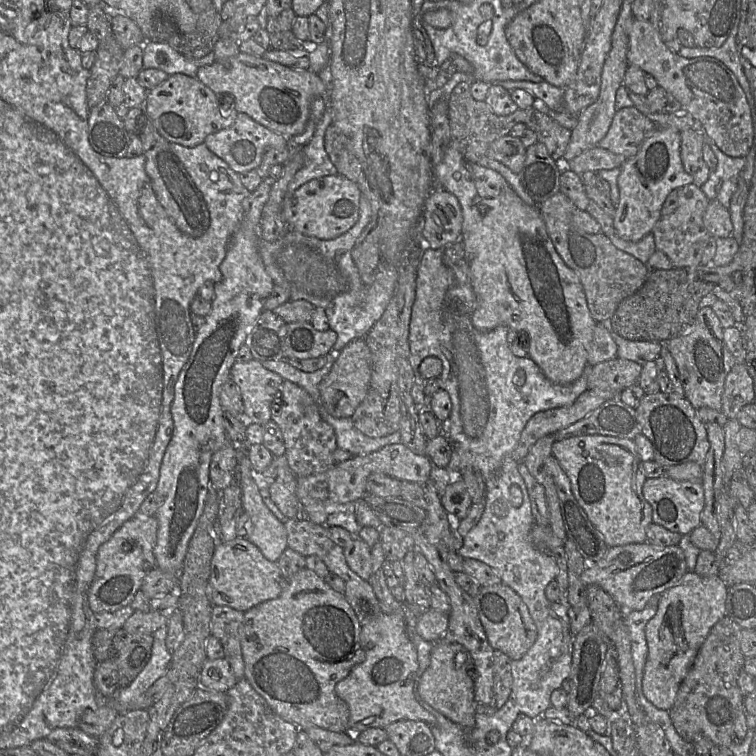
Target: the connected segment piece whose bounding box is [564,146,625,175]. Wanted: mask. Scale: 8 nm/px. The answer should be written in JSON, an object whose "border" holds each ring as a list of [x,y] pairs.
{"border":[[[595,146],[564,163],[564,166],[566,169],[581,175],[587,171],[599,172],[601,170],[620,168],[624,161],[625,159],[623,157],[604,148]]]}

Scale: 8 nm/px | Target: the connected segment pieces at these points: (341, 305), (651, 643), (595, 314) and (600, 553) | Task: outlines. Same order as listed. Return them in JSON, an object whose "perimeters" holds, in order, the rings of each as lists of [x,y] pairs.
{"perimeters":[[[[361,195],[358,221],[347,232],[335,239],[322,240],[291,229],[275,241],[261,240],[259,244],[261,260],[274,284],[288,289],[290,300],[306,300],[316,308],[323,308],[330,329],[337,333],[337,340],[327,355],[327,363],[315,372],[301,371],[282,359],[262,361],[261,364],[264,368],[279,374],[284,380],[291,381],[305,389],[317,405],[322,419],[333,427],[337,448],[346,450],[354,456],[378,451],[386,445],[402,443],[399,431],[384,437],[372,438],[359,431],[351,418],[333,417],[325,409],[319,390],[320,382],[330,372],[335,362],[336,353],[350,341],[366,336],[381,318],[397,285],[398,270],[396,266],[381,261],[373,283],[367,286],[362,282],[354,263],[352,249],[370,219],[370,203],[366,196]]],[[[686,572],[681,580],[661,594],[656,614],[645,627],[647,658],[644,665],[642,692],[658,709],[669,711],[681,682],[686,677],[695,657],[712,627],[726,615],[727,586],[719,576],[702,577]]],[[[562,192],[539,205],[547,233],[561,259],[579,277],[591,316],[597,323],[610,320],[618,305],[638,291],[650,271],[634,256],[617,249],[603,233],[589,234],[578,230],[572,223],[576,206]]],[[[553,455],[547,459],[547,466],[557,488],[567,540],[575,544],[585,561],[585,567],[595,565],[605,556],[609,547],[577,502],[569,477]]]]}

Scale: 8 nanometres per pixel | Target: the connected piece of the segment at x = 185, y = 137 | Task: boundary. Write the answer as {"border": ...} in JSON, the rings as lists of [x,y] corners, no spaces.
{"border":[[[173,74],[147,92],[143,110],[157,132],[171,143],[186,147],[203,144],[206,137],[230,127],[239,112],[222,105],[221,98],[195,77]]]}

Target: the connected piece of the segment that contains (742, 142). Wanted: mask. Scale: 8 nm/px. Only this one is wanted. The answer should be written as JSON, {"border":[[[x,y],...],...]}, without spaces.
{"border":[[[634,18],[628,38],[626,55],[628,65],[638,66],[644,73],[651,74],[656,79],[658,86],[664,88],[679,101],[683,113],[689,113],[700,122],[704,129],[702,134],[712,139],[724,154],[734,158],[746,157],[754,140],[753,117],[746,95],[734,73],[714,57],[687,58],[673,52],[667,47],[649,20]]]}

